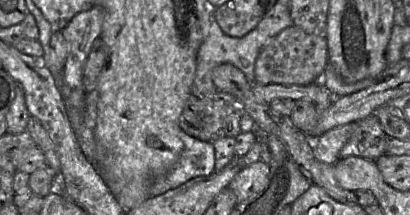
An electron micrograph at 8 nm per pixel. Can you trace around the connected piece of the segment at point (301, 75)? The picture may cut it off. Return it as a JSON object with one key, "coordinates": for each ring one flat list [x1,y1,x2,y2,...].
{"coordinates":[[291,26,284,29,261,49,255,62,255,80,259,85,283,84,306,86,323,76,328,64,327,41,324,36,308,34]]}

